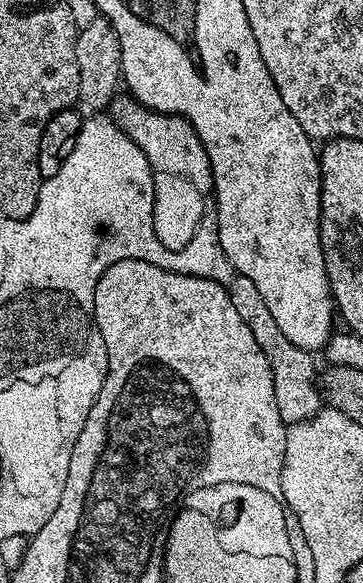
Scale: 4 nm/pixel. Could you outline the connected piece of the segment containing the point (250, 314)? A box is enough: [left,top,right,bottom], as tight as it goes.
[229,275,321,426]

